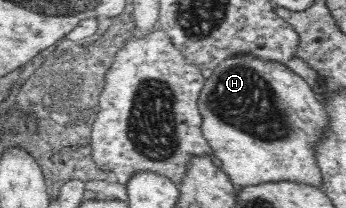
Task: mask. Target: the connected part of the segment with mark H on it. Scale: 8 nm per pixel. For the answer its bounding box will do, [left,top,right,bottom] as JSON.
[198,54,329,188]

